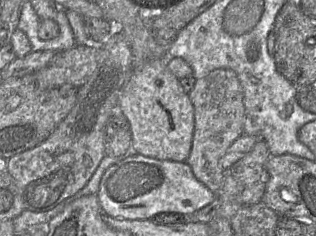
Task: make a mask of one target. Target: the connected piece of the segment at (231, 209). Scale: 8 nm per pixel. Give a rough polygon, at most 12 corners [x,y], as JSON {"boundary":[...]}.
{"boundary":[[247,115],[243,134],[257,142],[225,170],[216,217],[260,202],[271,155]]}

